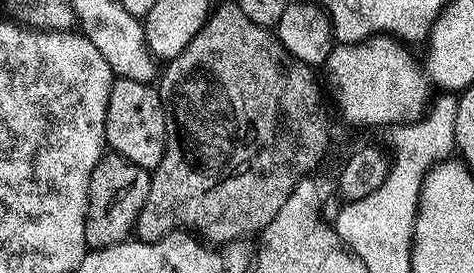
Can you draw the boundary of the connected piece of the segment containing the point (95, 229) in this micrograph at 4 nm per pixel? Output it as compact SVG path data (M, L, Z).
M113 152L103 153L96 168L92 168L92 176L88 184L84 236L90 250L103 250L115 246L127 241L135 233L140 208L144 208L144 200L148 200L150 176L151 171L132 164L132 160L124 156Z

